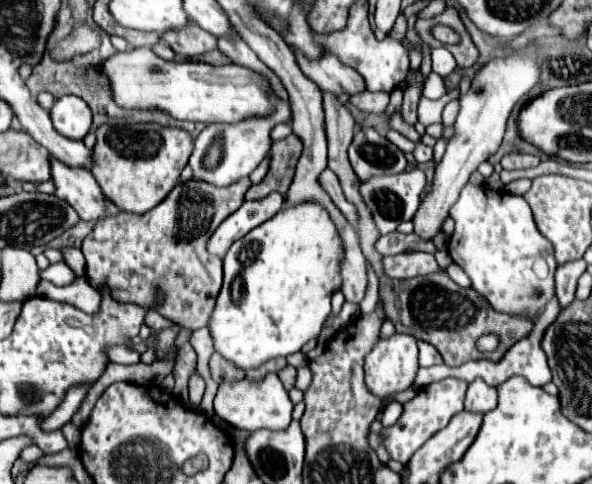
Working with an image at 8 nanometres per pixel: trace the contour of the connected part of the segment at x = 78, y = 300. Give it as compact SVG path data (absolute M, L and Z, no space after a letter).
M86 276L74 278L66 286L54 286L52 282L40 280L36 294L50 298L50 300L56 300L56 302L70 304L70 306L74 306L82 312L88 312L88 314L94 314L100 308L100 294L98 294L98 290L94 290L90 286Z

